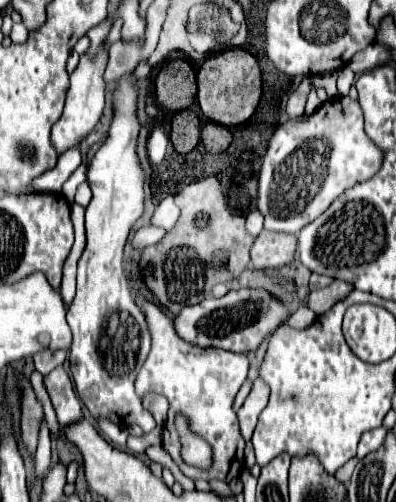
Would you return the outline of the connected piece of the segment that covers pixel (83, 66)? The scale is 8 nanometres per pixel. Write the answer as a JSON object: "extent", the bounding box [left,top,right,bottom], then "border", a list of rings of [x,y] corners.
{"extent":[51,19,111,155],"border":[[[105,19],[103,23],[99,23],[97,27],[93,27],[87,37],[89,37],[89,49],[81,55],[81,61],[77,65],[77,69],[71,73],[71,87],[67,91],[67,101],[65,101],[65,109],[61,119],[53,125],[51,129],[51,143],[57,151],[57,155],[81,145],[81,141],[93,131],[93,127],[99,123],[101,115],[103,115],[103,107],[105,107],[105,79],[103,79],[103,71],[107,67],[107,49],[105,49],[105,41],[111,29],[111,19]]]}

